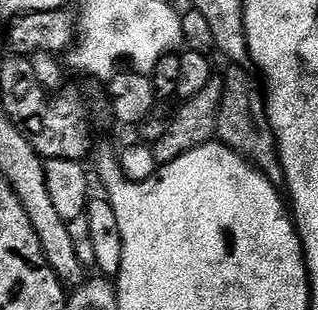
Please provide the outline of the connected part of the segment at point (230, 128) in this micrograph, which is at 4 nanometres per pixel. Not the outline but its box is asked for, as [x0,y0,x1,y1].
[216,66,283,184]

